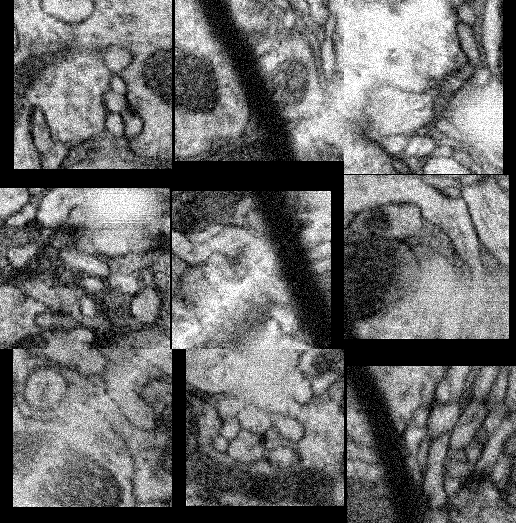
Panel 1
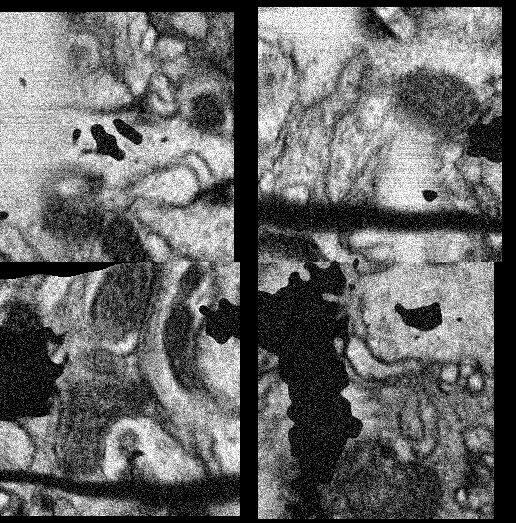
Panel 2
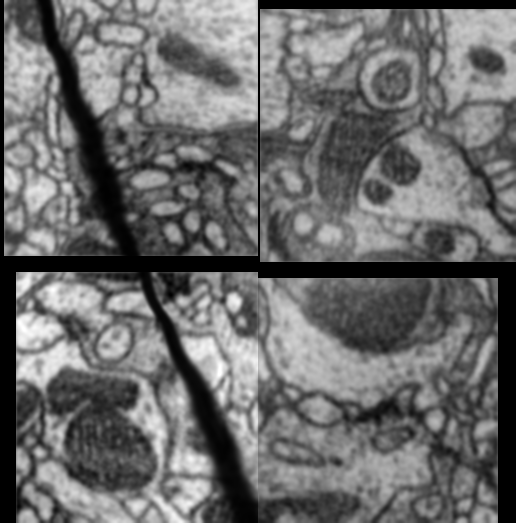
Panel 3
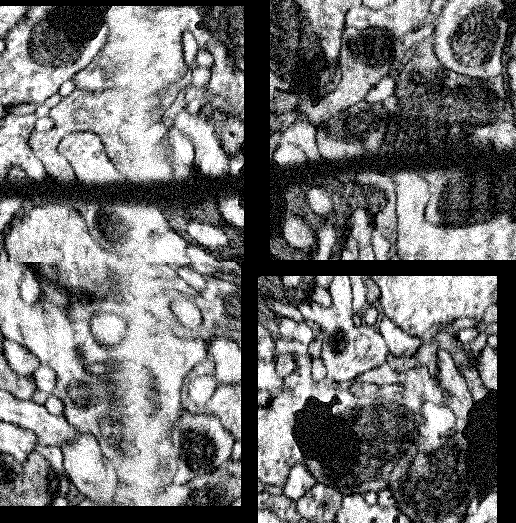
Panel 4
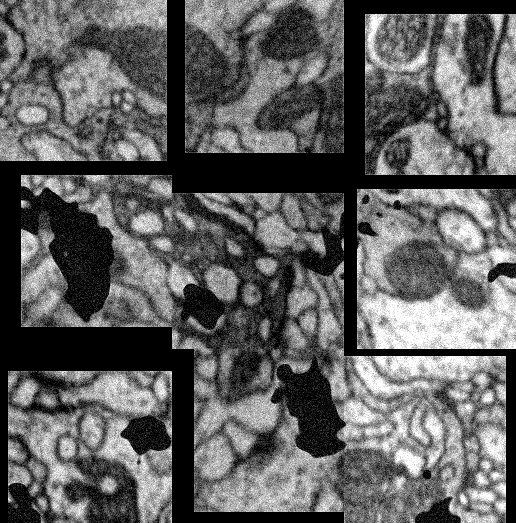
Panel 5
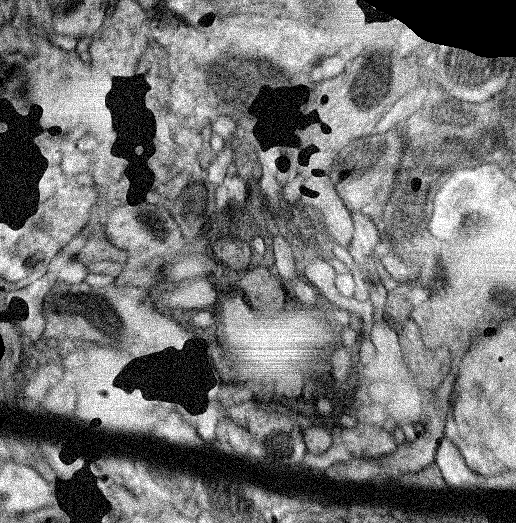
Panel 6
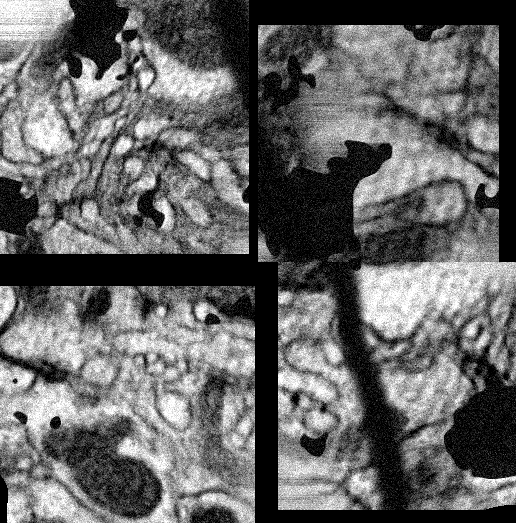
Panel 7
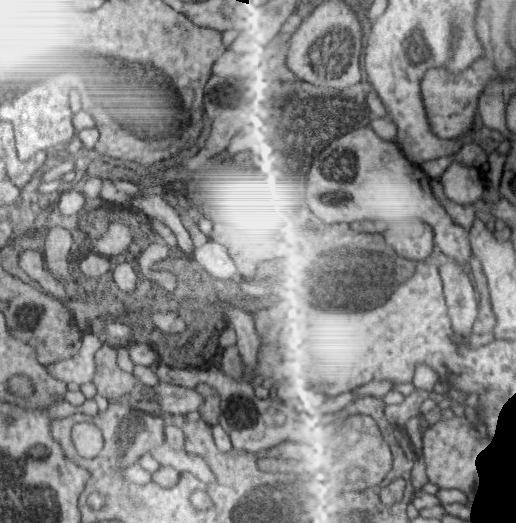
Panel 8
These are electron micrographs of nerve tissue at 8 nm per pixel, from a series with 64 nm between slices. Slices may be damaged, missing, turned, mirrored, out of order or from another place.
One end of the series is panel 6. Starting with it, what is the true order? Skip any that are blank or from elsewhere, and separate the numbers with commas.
6, 2, 5, 4, 8, 7, 1, 3

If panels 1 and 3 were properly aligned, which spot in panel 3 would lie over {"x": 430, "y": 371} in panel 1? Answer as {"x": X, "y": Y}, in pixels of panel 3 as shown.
{"x": 444, "y": 358}

